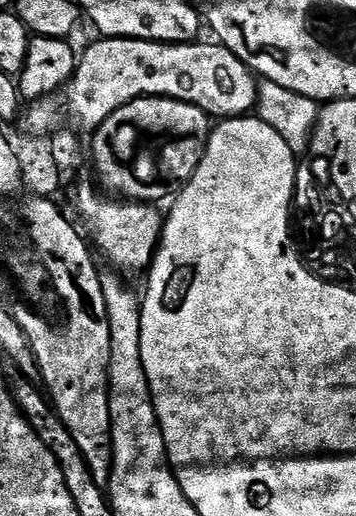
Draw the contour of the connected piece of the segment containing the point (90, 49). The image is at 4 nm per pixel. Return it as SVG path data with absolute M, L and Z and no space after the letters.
M101 37L86 47L80 54L77 69L69 84L60 95L42 97L40 101L32 102L24 110L23 121L37 137L42 139L58 132L65 121L65 109L73 121L86 125L89 131L95 131L112 113L119 111L127 103L140 97L170 97L183 103L191 103L199 107L213 119L228 119L244 117L252 114L257 108L258 78L245 61L235 55L223 44L201 45L202 43L182 43L170 45L164 41L140 41L130 37Z

